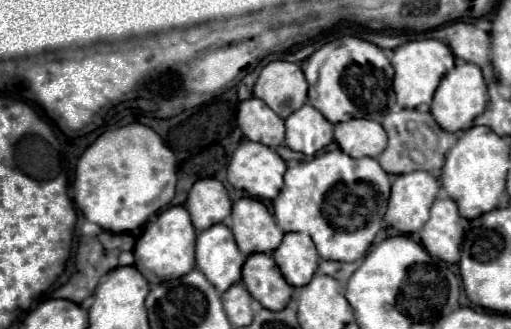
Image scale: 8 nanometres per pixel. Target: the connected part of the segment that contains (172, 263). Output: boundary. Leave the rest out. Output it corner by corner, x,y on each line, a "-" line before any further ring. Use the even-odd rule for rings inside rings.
169,207
149,223
145,233
135,245
135,267
149,283
163,283
167,279
179,279
195,267
195,229
185,207

